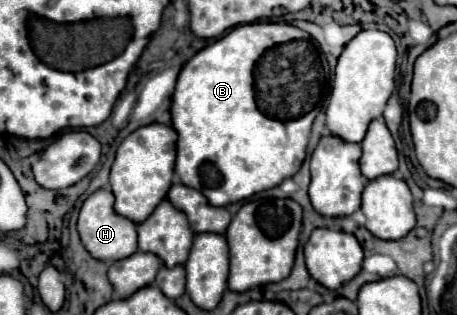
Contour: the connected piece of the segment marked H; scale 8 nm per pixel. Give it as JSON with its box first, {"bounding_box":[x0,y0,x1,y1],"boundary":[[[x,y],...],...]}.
{"bounding_box":[78,188,138,262],"boundary":[[[100,188],[94,194],[86,198],[82,204],[80,216],[78,216],[78,234],[86,250],[104,262],[114,262],[132,256],[138,246],[136,246],[136,224],[128,220],[126,216],[120,216],[114,212],[114,194],[110,188]]]}

